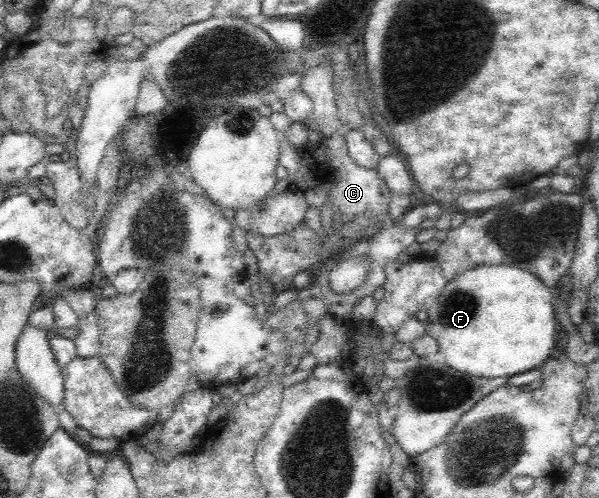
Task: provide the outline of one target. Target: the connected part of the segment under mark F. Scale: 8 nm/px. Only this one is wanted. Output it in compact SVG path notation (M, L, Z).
M482 264L463 271L445 285L445 288L439 293L437 302L428 309L425 322L426 332L438 342L439 358L454 370L472 373L478 377L512 377L516 373L524 373L535 368L544 369L545 364L550 359L550 353L555 348L556 334L560 331L558 322L554 318L556 317L555 304L552 301L554 301L554 295L552 295L551 287L546 287L546 284L542 283L538 276L528 273L528 271L522 271L522 268L510 267L510 265L506 267L506 265L487 266Z

